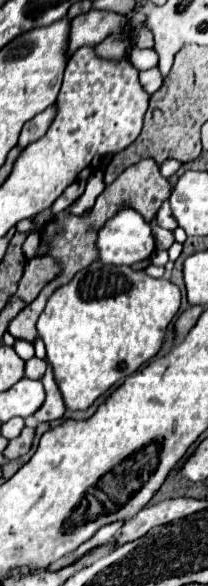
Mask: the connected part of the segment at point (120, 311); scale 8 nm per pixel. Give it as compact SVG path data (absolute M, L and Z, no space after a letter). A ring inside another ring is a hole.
M93 264L93 266L89 266L89 268L81 270L81 272L77 272L75 278L73 278L69 284L61 286L61 288L49 298L49 302L47 302L45 310L43 310L43 314L39 316L37 330L39 330L39 336L43 338L43 342L45 342L45 346L47 346L47 362L53 364L53 374L55 374L57 386L59 386L59 390L61 390L61 394L63 394L63 400L65 400L67 408L69 408L69 410L87 410L87 408L89 408L99 396L103 396L115 382L119 382L121 378L131 376L133 372L139 370L141 364L145 364L147 360L151 360L151 358L161 350L161 346L163 346L163 342L165 342L167 326L171 324L173 316L177 314L179 304L181 304L181 292L179 292L179 288L177 288L173 282L169 282L169 280L165 280L165 278L151 278L151 276L147 276L145 270L139 270L139 272L137 272L137 270L129 268L129 266Z

